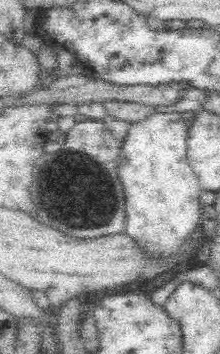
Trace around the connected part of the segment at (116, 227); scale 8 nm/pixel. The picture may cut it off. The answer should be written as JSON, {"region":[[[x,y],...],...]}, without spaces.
{"region":[[[103,120],[77,122],[58,151],[46,151],[34,166],[30,199],[36,205],[36,221],[74,237],[98,237],[124,231],[126,197],[118,177],[120,141]]]}

